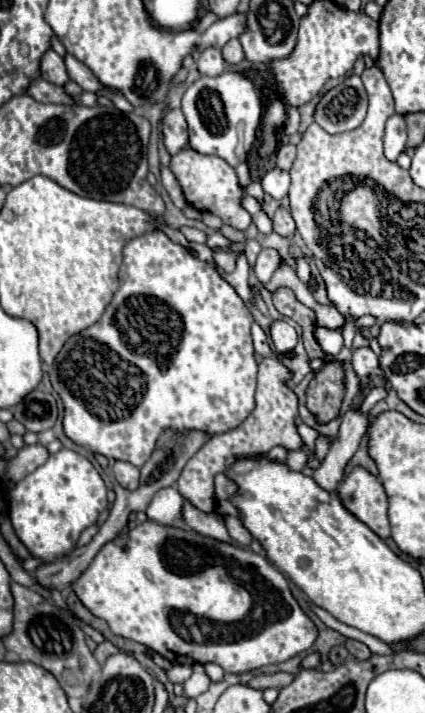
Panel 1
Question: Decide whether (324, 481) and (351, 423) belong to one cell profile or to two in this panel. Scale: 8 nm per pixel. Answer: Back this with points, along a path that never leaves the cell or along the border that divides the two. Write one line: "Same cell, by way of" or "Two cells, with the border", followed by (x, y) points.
Same cell, by way of (339, 451)

